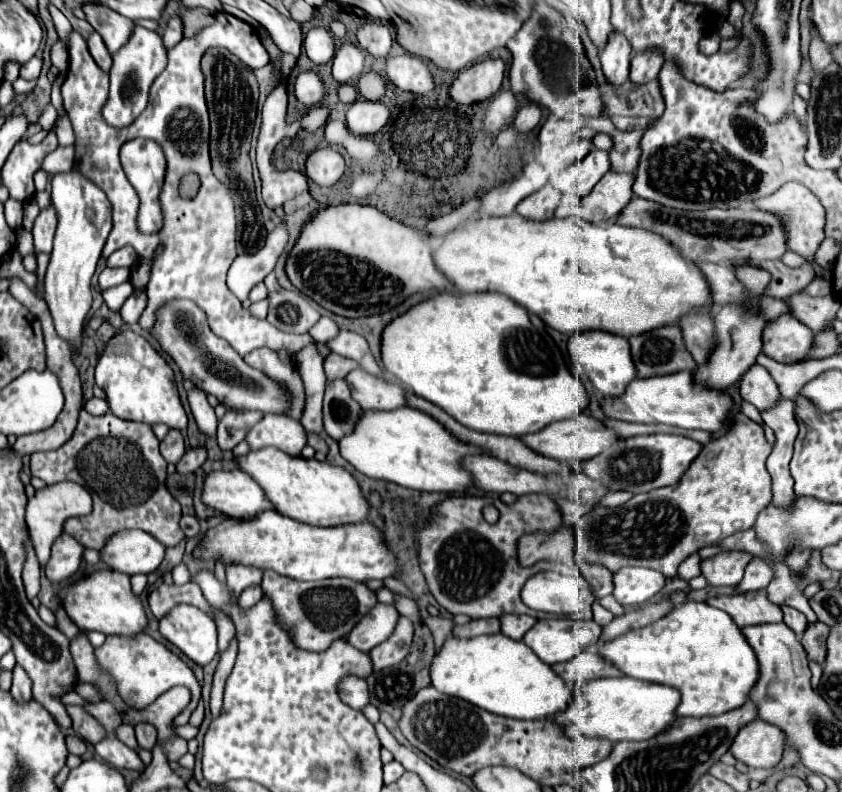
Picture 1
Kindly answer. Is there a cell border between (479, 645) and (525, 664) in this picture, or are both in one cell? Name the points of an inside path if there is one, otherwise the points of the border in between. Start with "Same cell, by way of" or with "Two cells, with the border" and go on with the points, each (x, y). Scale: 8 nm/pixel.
Same cell, by way of (503, 664)

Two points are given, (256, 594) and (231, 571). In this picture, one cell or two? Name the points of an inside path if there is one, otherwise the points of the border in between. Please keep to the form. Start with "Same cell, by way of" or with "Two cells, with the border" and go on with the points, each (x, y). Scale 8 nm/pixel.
Two cells, with the border (237, 601), (237, 599), (240, 597), (240, 594), (243, 591), (245, 591), (246, 588), (254, 587), (255, 585), (261, 585)

